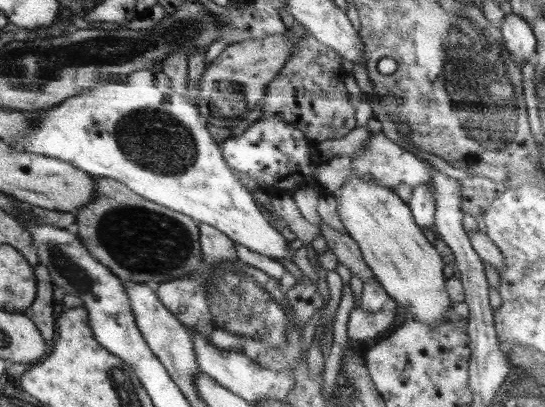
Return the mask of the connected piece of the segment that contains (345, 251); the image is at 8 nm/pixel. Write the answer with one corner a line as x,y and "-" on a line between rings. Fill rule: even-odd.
329,225
320,226
320,234
325,238
329,248
335,253
340,264
345,264
355,276
363,282
376,279
373,271
364,261
359,245
348,235

